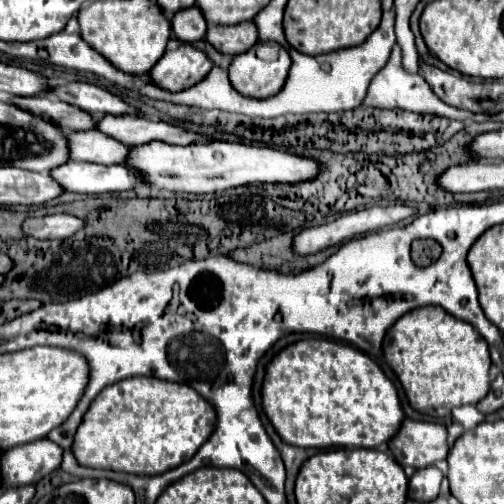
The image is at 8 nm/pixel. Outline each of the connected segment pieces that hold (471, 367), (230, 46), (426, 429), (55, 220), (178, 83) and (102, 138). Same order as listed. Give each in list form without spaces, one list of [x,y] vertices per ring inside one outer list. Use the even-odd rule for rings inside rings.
[[[422,306],[404,314],[384,338],[384,358],[402,382],[410,406],[434,418],[448,416],[452,408],[464,404],[478,404],[490,388],[490,354],[486,340],[476,332],[472,324],[450,316],[440,306]]]
[[[254,22],[236,24],[236,28],[224,28],[222,24],[210,24],[206,40],[224,54],[236,56],[246,52],[258,42],[258,28]]]
[[[406,418],[400,432],[390,440],[390,450],[402,466],[416,470],[432,466],[450,452],[448,430],[442,424]]]
[[[54,214],[42,218],[26,218],[22,228],[28,236],[36,236],[40,240],[64,240],[80,232],[84,228],[84,220],[70,214]]]
[[[184,42],[180,48],[166,52],[150,70],[150,76],[160,88],[178,92],[200,82],[212,66],[212,60],[202,50]]]
[[[88,130],[88,132],[72,132],[68,136],[70,142],[70,158],[78,162],[94,162],[94,164],[124,164],[128,160],[130,146],[112,140],[112,136]]]

